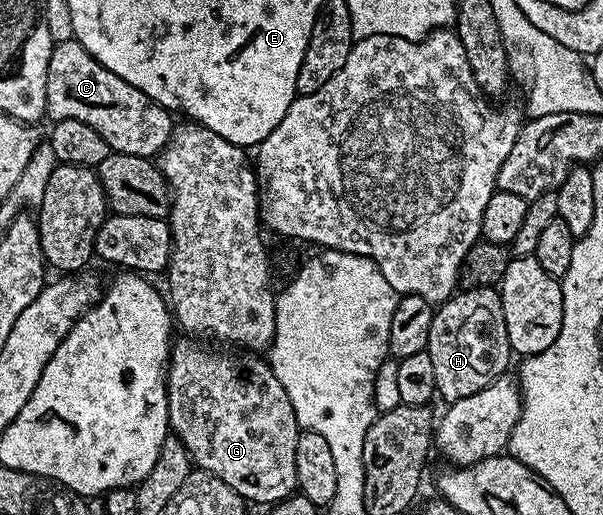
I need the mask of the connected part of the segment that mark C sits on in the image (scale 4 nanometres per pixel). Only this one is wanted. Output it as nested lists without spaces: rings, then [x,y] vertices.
[[[74,39],[52,44],[45,95],[46,116],[52,122],[77,119],[77,123],[89,123],[116,153],[154,158],[162,153],[171,137],[172,114],[151,101],[149,95],[137,91],[133,83],[125,83],[121,75],[113,75]]]

